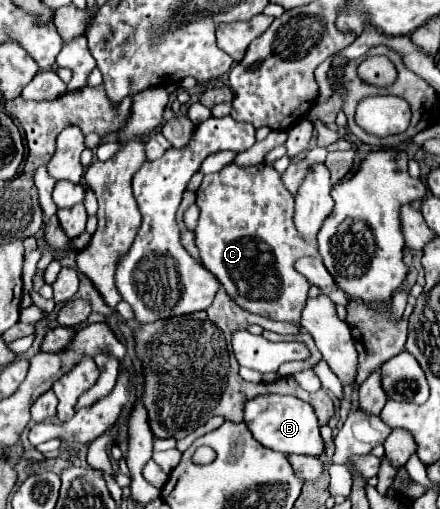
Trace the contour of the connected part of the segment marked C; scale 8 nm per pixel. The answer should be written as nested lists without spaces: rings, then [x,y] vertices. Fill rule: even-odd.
[[[236,161],[228,163],[224,169],[220,169],[218,173],[212,173],[212,175],[206,175],[200,189],[196,191],[196,205],[200,207],[200,217],[198,217],[198,227],[194,231],[194,237],[196,237],[196,247],[200,249],[200,259],[204,263],[204,267],[214,273],[218,277],[218,281],[222,283],[224,291],[246,311],[254,313],[254,315],[260,315],[260,317],[268,317],[268,319],[274,319],[274,321],[286,321],[286,323],[294,323],[300,327],[300,313],[302,313],[302,305],[306,303],[308,299],[308,281],[294,269],[294,261],[298,257],[304,257],[304,255],[314,255],[314,245],[306,243],[302,237],[298,237],[296,229],[294,229],[294,193],[290,193],[284,183],[282,183],[282,177],[280,173],[272,167],[272,165],[252,165],[252,167],[240,167],[236,165]]]

